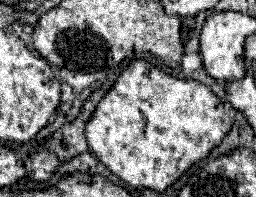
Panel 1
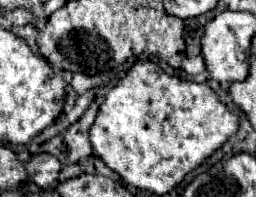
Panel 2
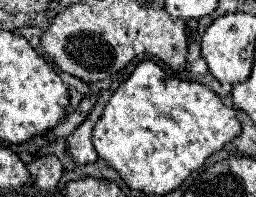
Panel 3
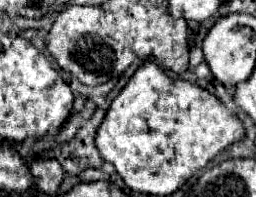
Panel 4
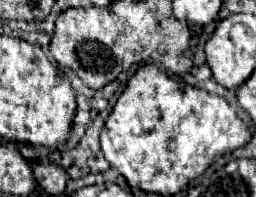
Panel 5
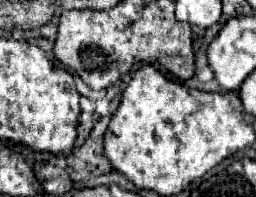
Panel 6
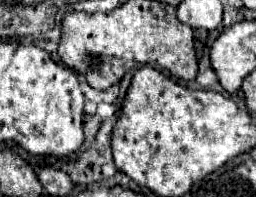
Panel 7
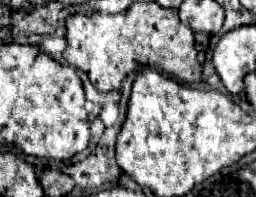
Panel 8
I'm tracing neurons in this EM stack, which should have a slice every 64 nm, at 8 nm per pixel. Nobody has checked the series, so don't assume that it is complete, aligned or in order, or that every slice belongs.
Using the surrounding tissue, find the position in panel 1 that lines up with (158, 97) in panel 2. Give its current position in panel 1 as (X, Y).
(158, 97)

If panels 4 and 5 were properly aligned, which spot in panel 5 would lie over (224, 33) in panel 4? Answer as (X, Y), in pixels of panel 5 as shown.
(224, 33)

